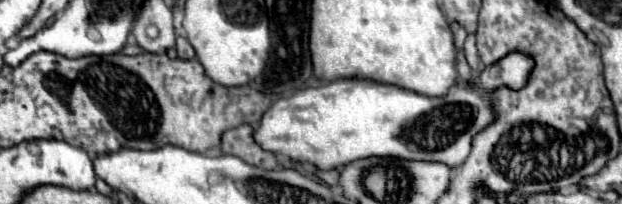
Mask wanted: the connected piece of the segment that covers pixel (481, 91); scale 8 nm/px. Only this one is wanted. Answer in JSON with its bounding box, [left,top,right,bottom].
[253,53,533,169]

